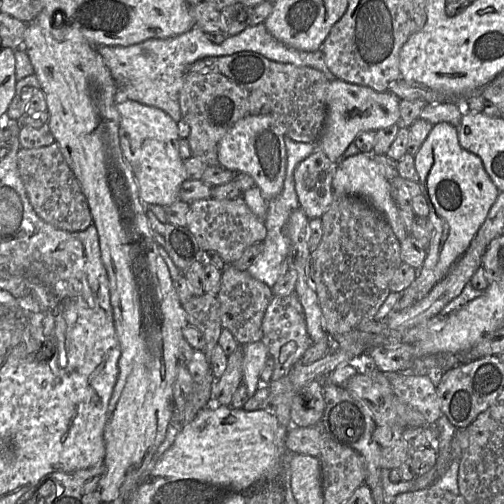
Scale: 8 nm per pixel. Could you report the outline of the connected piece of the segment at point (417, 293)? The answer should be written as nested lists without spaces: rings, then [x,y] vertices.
[[[450,123],[434,124],[414,155],[421,193],[429,204],[431,241],[422,266],[412,284],[405,289],[392,311],[402,311],[421,300],[466,251],[484,223],[500,191],[487,174],[479,156],[462,148],[458,129]]]

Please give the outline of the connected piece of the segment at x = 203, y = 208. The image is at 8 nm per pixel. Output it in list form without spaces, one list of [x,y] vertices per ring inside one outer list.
[[[242,195],[232,200],[217,200],[209,197],[192,202],[187,214],[187,227],[202,250],[216,251],[226,265],[238,260],[251,244],[264,243],[267,233],[265,221],[251,211]]]

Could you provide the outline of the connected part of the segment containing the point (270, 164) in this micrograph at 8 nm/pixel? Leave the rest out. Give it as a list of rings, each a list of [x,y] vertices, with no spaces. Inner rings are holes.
[[[272,113],[267,115],[247,115],[237,121],[224,135],[218,146],[220,166],[234,173],[250,175],[263,197],[269,202],[281,193],[287,170],[284,125]]]

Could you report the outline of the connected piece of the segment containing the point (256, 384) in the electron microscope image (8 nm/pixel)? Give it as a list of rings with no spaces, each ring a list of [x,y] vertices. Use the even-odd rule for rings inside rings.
[[[261,341],[243,346],[243,383],[248,389],[249,398],[262,386],[260,374],[269,356],[268,348]]]

